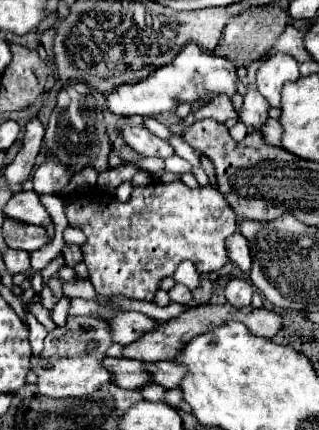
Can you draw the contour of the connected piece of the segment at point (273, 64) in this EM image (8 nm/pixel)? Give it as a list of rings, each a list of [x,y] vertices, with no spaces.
[[[270,54],[258,68],[258,90],[268,100],[270,106],[280,108],[280,92],[286,82],[296,82],[300,78],[298,64],[288,54]]]

